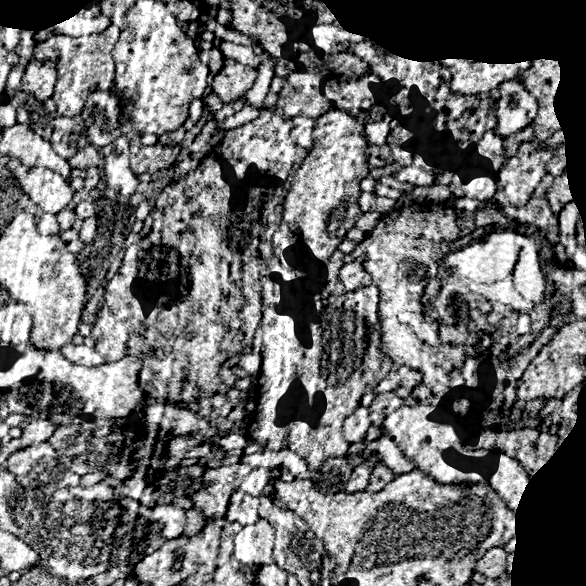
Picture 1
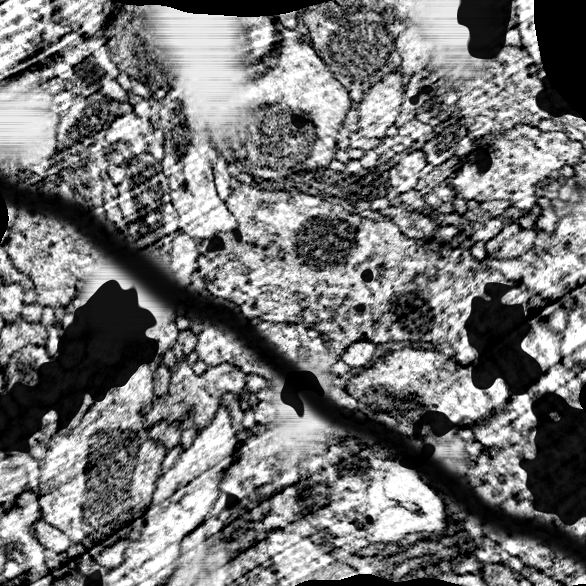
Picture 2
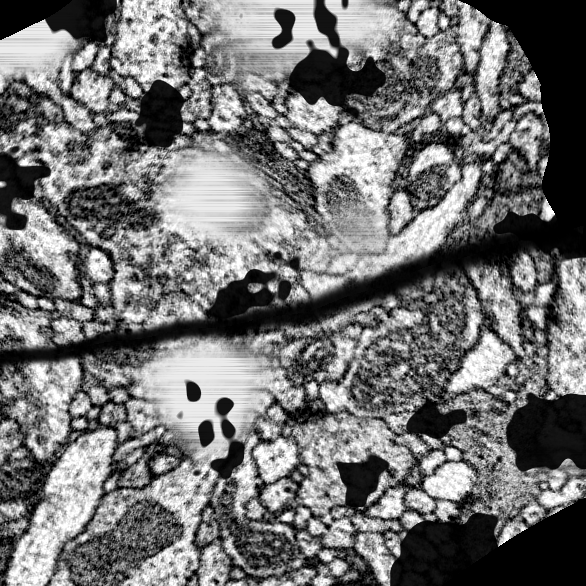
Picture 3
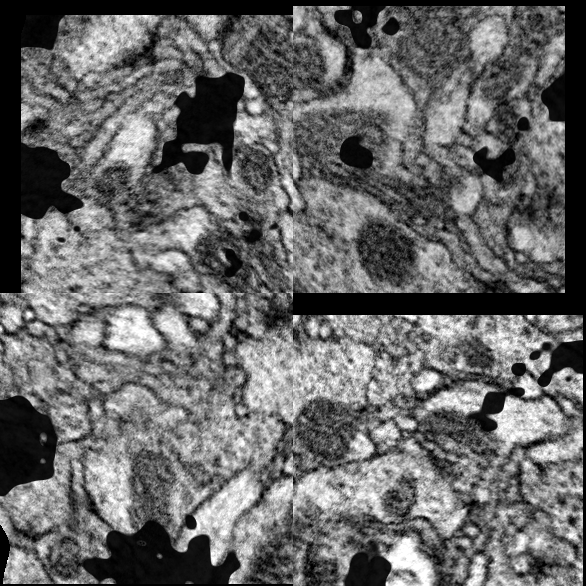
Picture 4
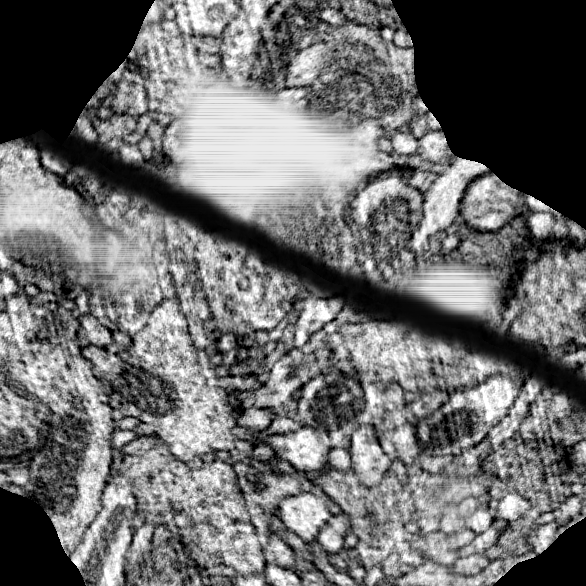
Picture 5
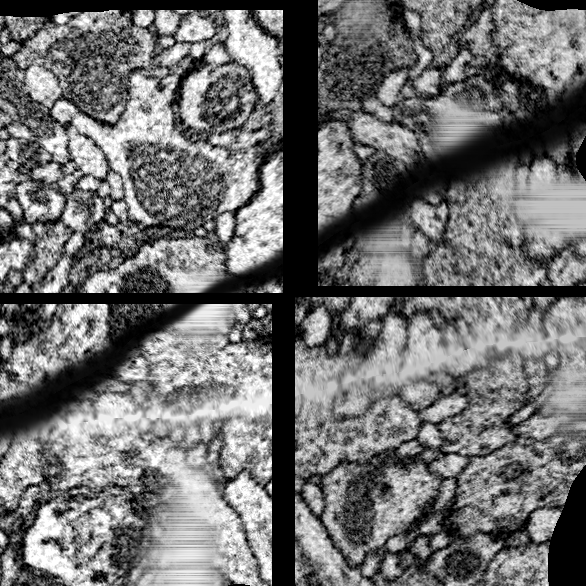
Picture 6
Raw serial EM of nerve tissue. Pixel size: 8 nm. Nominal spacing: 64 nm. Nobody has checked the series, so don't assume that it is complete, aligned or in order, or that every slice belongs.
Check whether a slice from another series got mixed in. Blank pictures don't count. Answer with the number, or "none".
none

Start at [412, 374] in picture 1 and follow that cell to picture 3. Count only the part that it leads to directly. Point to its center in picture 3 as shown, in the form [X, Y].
[79, 403]

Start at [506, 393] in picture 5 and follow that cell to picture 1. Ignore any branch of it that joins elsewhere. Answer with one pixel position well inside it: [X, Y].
[15, 554]

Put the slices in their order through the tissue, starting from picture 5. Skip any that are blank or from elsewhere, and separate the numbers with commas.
5, 6, 4, 2, 3, 1

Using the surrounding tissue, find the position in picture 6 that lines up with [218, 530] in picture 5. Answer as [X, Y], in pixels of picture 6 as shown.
[363, 435]

